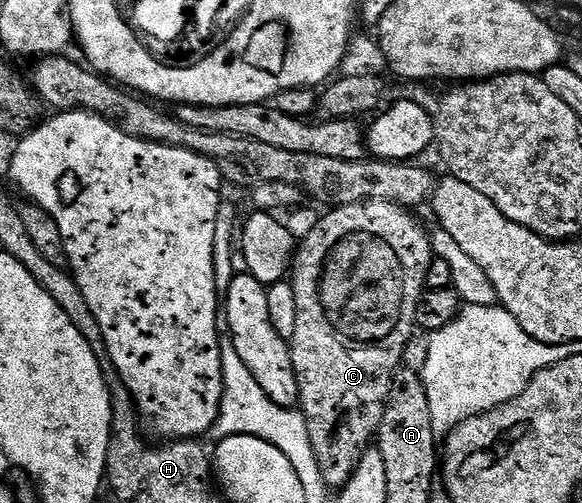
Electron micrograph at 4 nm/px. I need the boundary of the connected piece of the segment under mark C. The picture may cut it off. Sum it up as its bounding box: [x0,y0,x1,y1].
[290,201,433,487]

